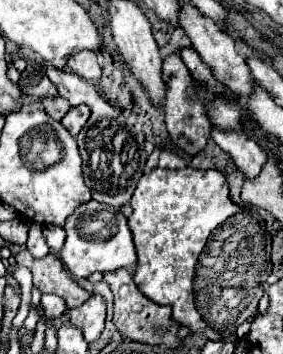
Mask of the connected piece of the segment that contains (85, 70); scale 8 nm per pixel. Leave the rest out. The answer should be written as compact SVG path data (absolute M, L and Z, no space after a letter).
M81 50L79 54L73 54L67 64L75 74L83 76L85 80L99 80L99 76L101 76L101 66L99 66L97 54L91 50L89 52Z

